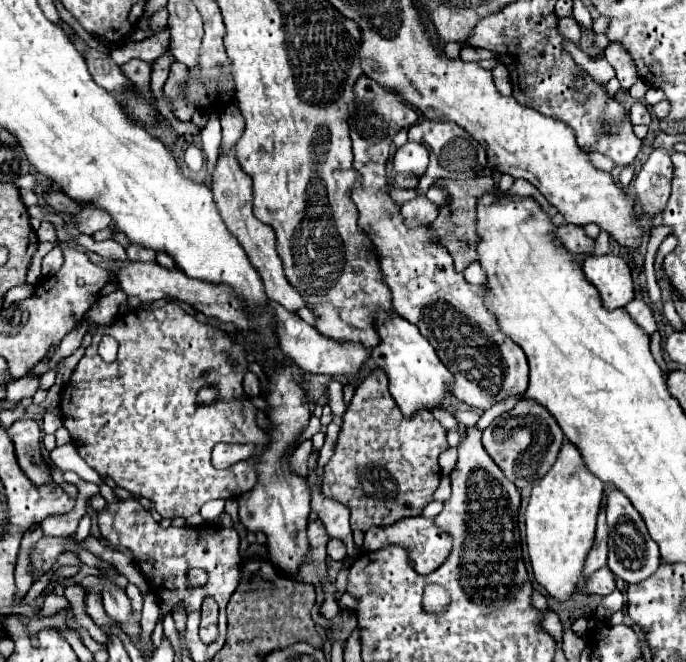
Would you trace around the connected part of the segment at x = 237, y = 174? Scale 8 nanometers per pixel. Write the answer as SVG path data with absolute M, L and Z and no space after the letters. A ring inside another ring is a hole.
M230 148L228 152L220 152L218 154L218 162L214 166L212 172L212 192L214 192L214 202L220 210L222 220L226 222L228 230L238 238L240 246L244 248L244 252L248 254L248 260L252 262L252 266L258 270L262 282L264 282L264 292L270 300L282 304L286 310L296 312L298 308L304 308L306 302L302 298L302 294L290 286L290 282L284 276L282 270L282 260L276 252L276 234L274 230L260 222L254 214L252 214L252 178L240 168L238 160L236 160L236 150Z

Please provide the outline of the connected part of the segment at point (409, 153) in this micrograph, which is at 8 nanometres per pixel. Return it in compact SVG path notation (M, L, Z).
M406 142L398 148L394 156L394 168L396 172L418 172L424 174L428 168L428 150L422 144Z

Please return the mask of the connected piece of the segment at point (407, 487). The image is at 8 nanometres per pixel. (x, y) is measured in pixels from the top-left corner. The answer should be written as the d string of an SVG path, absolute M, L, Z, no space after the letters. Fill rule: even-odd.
M374 370L361 382L342 418L338 442L334 456L324 470L322 492L326 498L334 498L352 510L352 530L370 530L374 526L392 526L402 518L420 516L422 510L432 502L434 490L440 484L438 456L448 448L446 430L436 422L436 418L422 410L418 418L406 418L388 392L388 378L382 370Z

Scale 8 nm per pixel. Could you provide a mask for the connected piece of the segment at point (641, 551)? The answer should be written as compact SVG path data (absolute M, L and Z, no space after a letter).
M612 490L608 496L608 528L610 528L608 568L612 570L614 576L622 578L628 584L634 584L634 582L640 582L640 578L648 578L650 574L656 572L656 568L660 566L658 546L650 538L642 516L636 512L630 500L618 490Z

